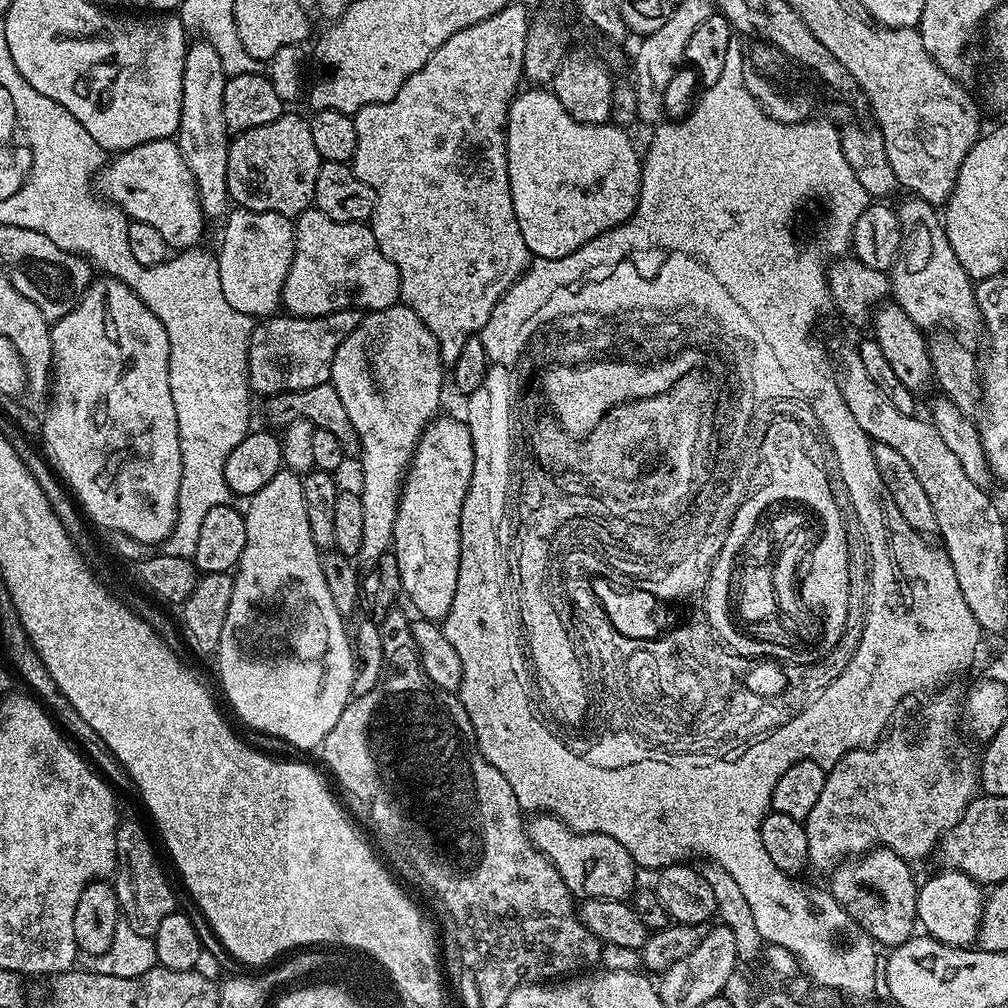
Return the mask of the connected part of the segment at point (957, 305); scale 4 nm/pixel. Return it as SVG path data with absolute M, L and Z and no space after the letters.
M913 196L906 199L908 200L898 206L896 211L903 233L908 237L908 244L910 240L910 246L906 244L901 247L896 263L890 269L891 299L907 314L910 322L914 322L921 330L944 329L965 341L972 342L972 339L982 332L974 281L966 274L966 270L962 270L962 262L955 257L954 250L950 247L949 236L945 232L943 219L935 205Z

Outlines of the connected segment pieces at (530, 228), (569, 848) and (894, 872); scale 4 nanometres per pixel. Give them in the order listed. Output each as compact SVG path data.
M528 86L517 91L508 107L508 129L504 131L508 147L510 198L518 218L518 230L526 238L533 257L562 258L574 254L586 242L598 238L606 230L624 224L634 214L640 197L641 153L636 153L625 129L607 124L578 122L566 114L566 106L544 86Z
M536 814L531 819L526 824L530 842L558 870L573 897L627 901L637 891L638 866L622 842L597 832L575 832L551 814Z
M874 848L855 862L841 862L831 869L830 891L846 910L853 924L869 940L891 950L906 942L917 931L916 893L918 880L912 877L913 865L889 848Z

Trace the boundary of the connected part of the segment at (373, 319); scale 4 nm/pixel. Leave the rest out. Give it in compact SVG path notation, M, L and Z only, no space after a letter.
M402 302L377 312L368 312L354 330L354 334L350 334L350 338L346 338L342 346L338 346L338 354L334 354L330 382L334 390L338 390L338 398L342 398L342 410L346 410L346 418L350 418L356 431L356 439L360 441L358 491L362 498L363 529L362 550L358 560L364 566L371 566L381 554L392 547L400 489L404 487L404 477L408 475L412 455L416 453L425 428L437 419L441 411L440 395L444 392L444 380L446 384L446 366L440 361L440 351L434 334L430 334L426 322L422 322L422 318L418 318L418 314L414 314L414 310L410 310Z

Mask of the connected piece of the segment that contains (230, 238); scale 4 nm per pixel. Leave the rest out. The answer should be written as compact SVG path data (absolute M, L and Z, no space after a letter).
M233 207L223 224L224 241L220 244L218 259L226 302L230 302L234 310L253 318L273 315L281 307L286 274L296 249L293 221L282 214Z

